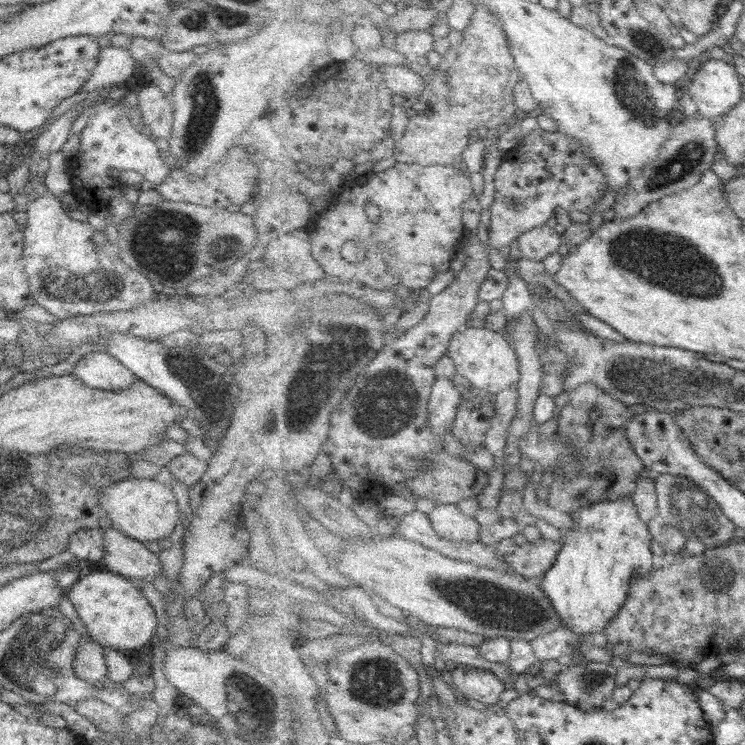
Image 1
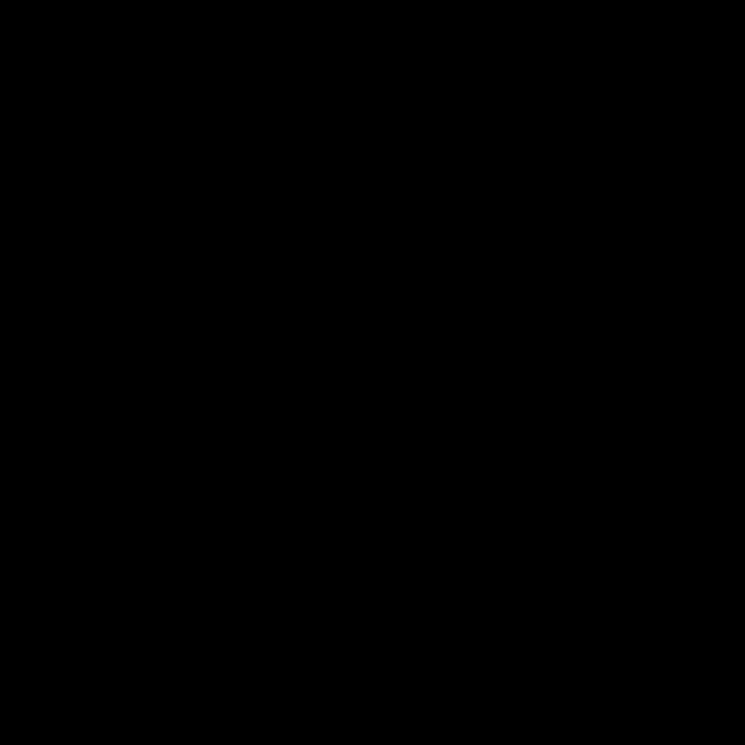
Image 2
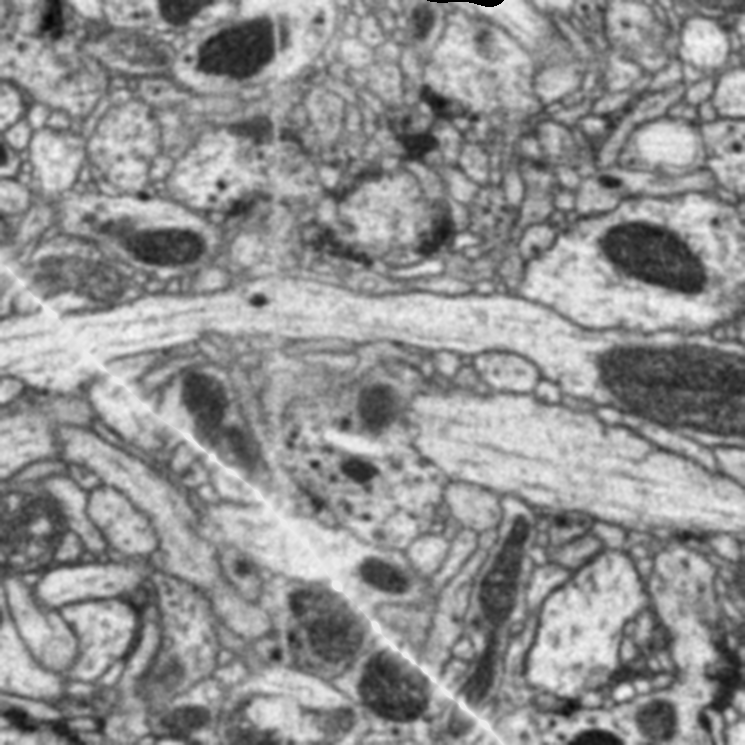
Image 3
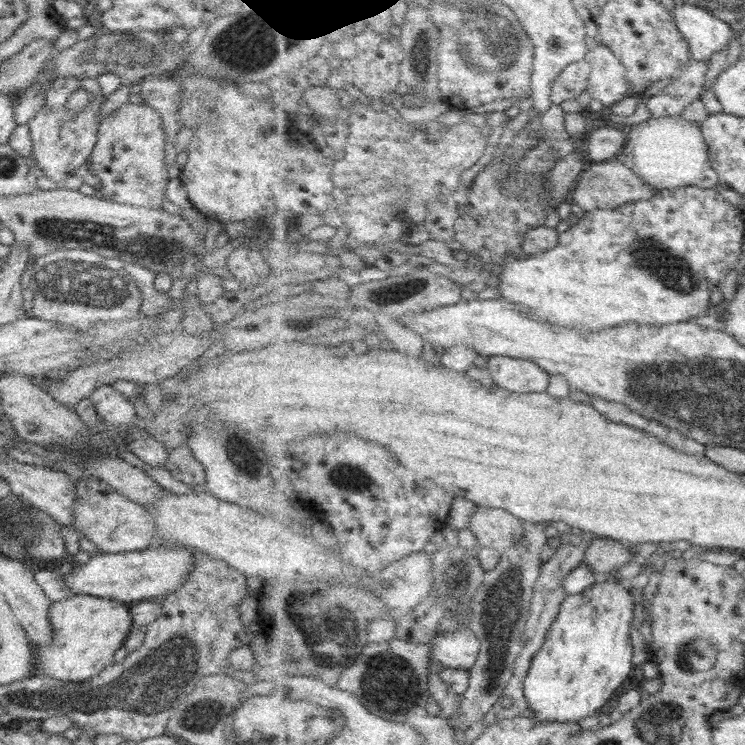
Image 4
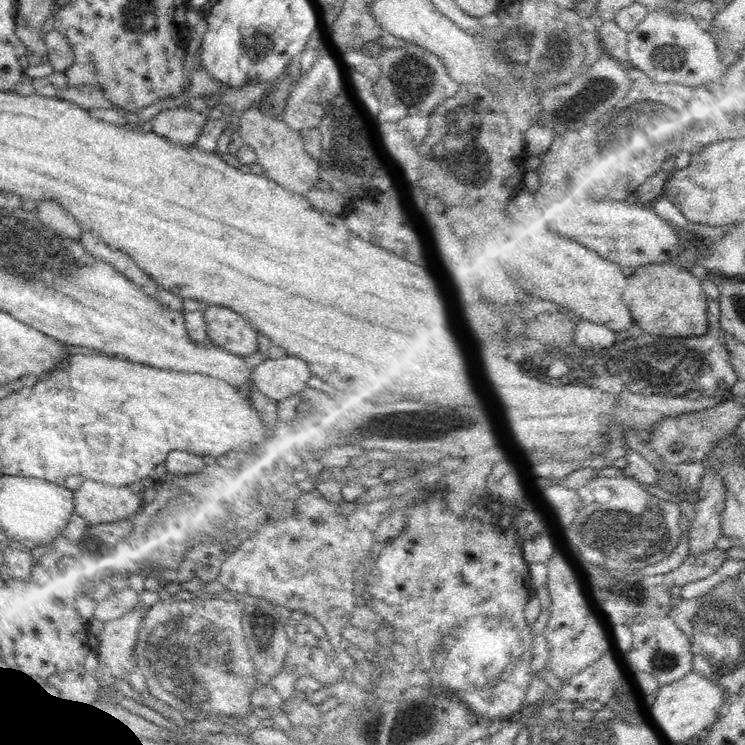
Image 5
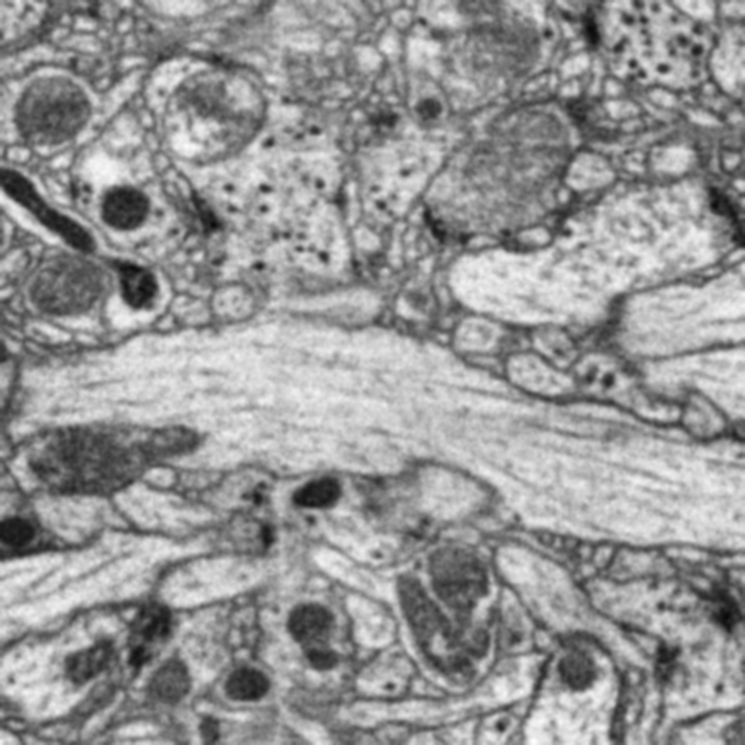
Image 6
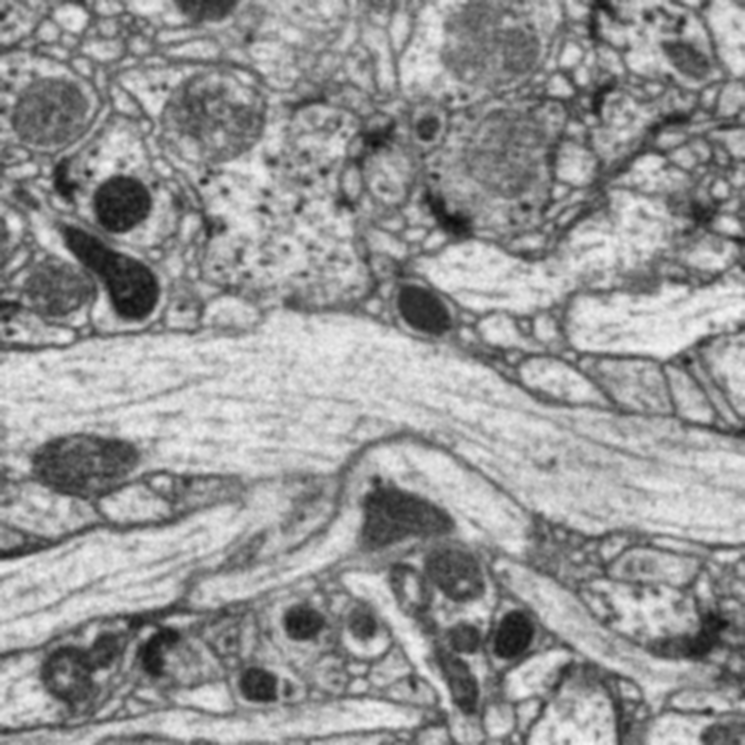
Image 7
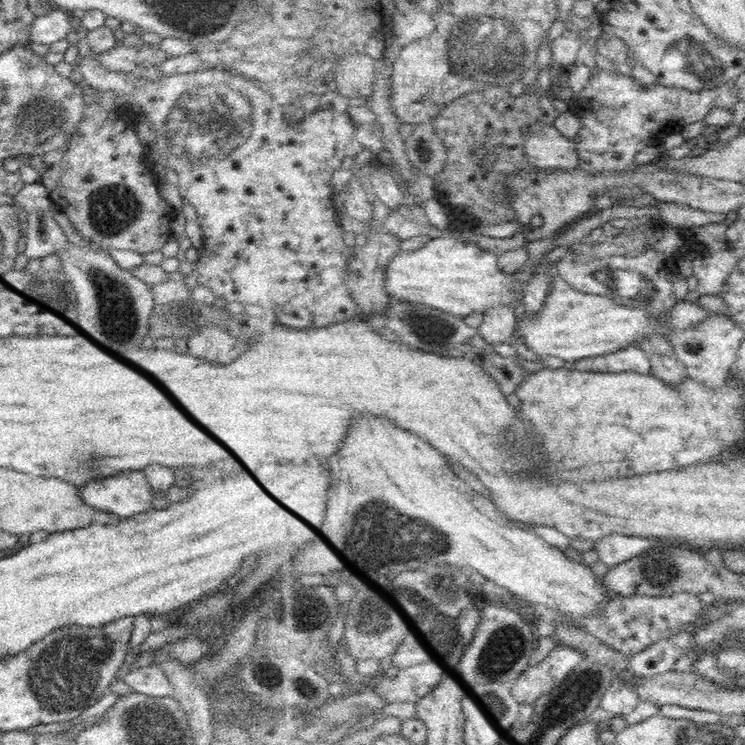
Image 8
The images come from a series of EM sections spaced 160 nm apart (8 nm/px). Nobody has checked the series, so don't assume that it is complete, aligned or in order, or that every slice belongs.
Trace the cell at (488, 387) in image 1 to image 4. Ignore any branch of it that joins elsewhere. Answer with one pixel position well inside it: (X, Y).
(517, 375)

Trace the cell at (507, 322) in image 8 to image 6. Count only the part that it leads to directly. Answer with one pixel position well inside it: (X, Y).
(475, 335)

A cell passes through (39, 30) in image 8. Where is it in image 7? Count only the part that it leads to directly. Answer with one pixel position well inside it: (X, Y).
(72, 18)

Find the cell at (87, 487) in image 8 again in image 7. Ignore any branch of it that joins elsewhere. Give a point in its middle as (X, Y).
(134, 504)

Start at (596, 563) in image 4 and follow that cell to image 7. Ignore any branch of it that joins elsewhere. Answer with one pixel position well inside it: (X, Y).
(646, 565)

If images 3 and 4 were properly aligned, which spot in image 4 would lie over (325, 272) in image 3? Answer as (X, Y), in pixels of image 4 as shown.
(329, 276)

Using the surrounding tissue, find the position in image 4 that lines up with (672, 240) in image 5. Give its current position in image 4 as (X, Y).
(111, 578)

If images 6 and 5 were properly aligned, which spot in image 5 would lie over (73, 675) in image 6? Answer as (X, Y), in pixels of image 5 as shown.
(735, 154)

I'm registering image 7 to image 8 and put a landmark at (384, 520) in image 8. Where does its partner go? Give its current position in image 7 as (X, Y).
(393, 509)

